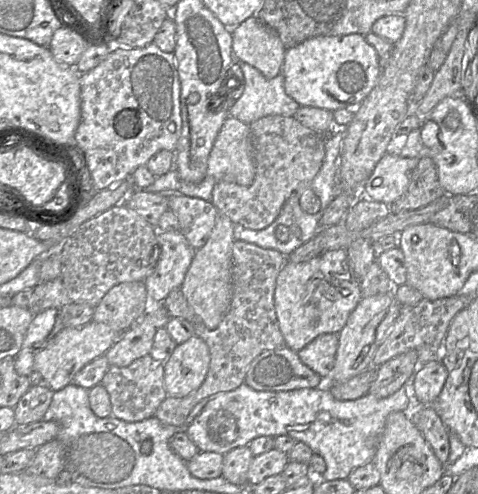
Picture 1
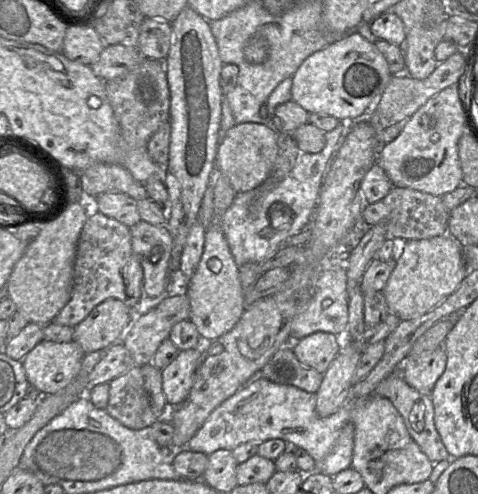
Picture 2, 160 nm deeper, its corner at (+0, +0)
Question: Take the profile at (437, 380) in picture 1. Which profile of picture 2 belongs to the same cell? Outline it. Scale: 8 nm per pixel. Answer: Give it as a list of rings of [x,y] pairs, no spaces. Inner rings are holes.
[[[442,347],[421,355],[407,355],[400,367],[403,379],[417,391],[430,395],[446,369],[447,355]]]

